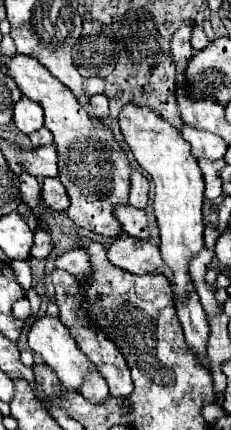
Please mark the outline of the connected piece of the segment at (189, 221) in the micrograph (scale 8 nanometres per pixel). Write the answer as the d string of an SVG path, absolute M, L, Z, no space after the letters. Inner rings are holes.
M127 103L119 113L121 133L133 151L137 163L155 181L155 217L161 233L161 257L173 269L173 291L181 297L187 293L189 259L203 247L203 177L197 159L191 155L191 145L181 137L181 131L165 121L149 107Z

